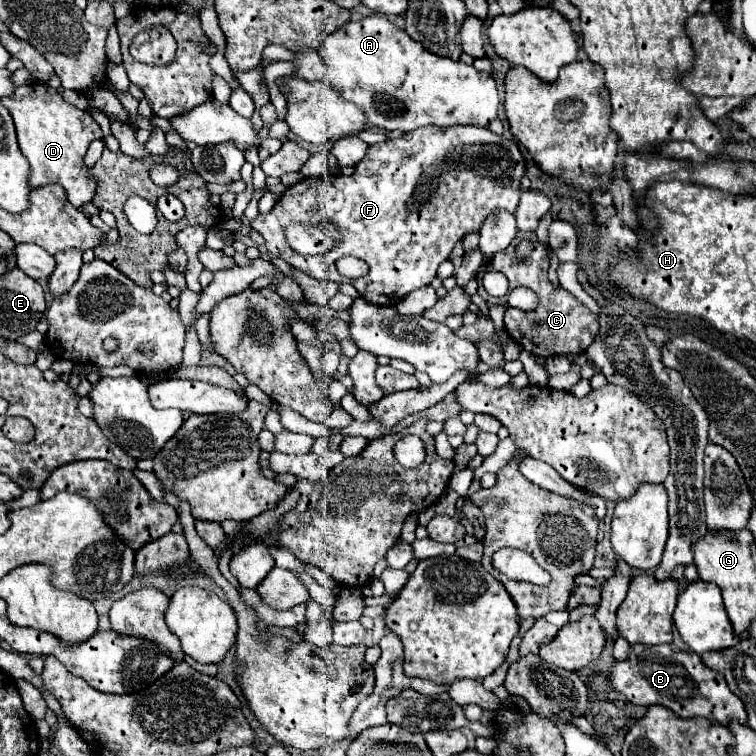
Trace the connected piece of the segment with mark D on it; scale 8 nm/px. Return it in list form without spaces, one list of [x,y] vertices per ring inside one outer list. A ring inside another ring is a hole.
[[[43,82],[23,84],[1,102],[13,116],[19,148],[31,164],[31,186],[41,188],[47,184],[61,184],[67,190],[67,198],[75,208],[89,204],[95,196],[97,184],[83,164],[83,156],[93,140],[103,138],[103,132],[99,124],[91,118],[91,114],[67,104],[61,98],[59,90]]]

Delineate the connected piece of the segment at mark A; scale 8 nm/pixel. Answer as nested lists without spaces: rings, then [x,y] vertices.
[[[381,14],[361,18],[357,22],[347,22],[347,30],[337,30],[323,40],[321,56],[327,64],[325,80],[343,94],[345,100],[357,104],[365,114],[367,122],[379,126],[381,130],[401,130],[413,132],[421,126],[487,126],[497,118],[499,98],[495,80],[487,72],[475,70],[463,60],[451,60],[425,50],[419,42],[413,42],[405,30],[397,28]]]

